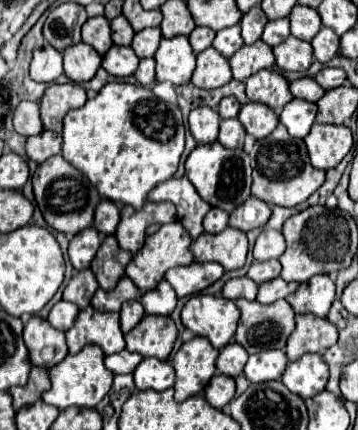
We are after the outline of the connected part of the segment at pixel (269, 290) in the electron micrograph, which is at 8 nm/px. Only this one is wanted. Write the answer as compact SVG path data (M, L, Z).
M274 278L270 282L264 282L258 290L258 302L260 304L272 304L280 298L286 298L288 294L292 294L298 288L298 282L284 282L282 278Z

